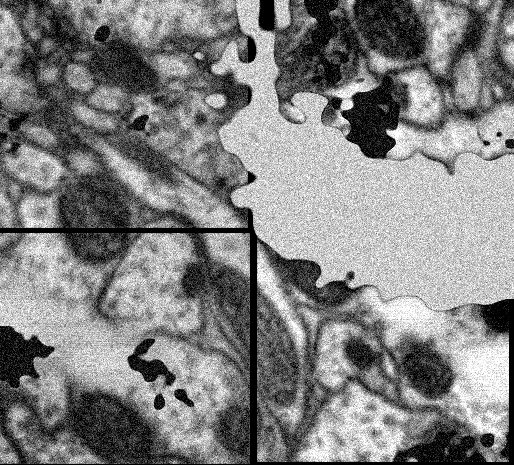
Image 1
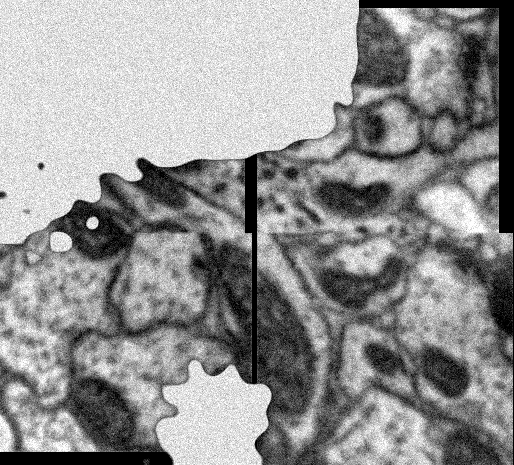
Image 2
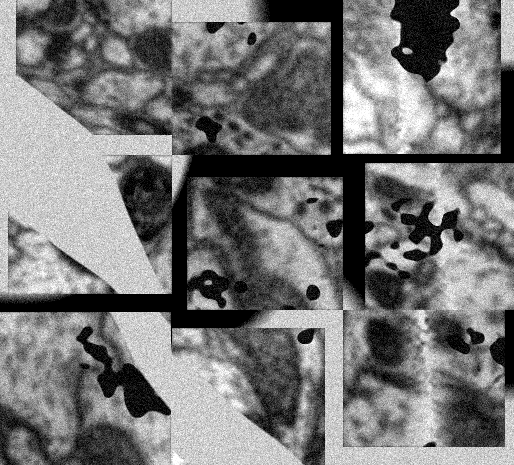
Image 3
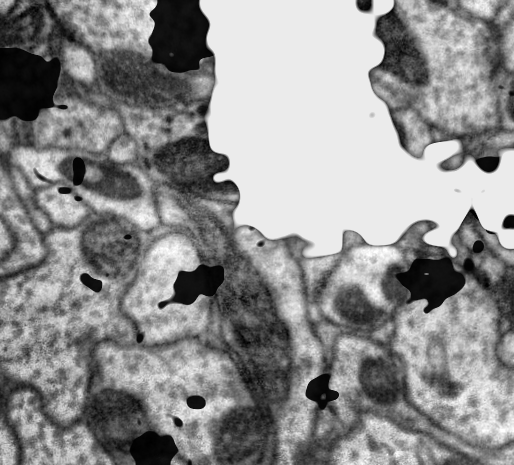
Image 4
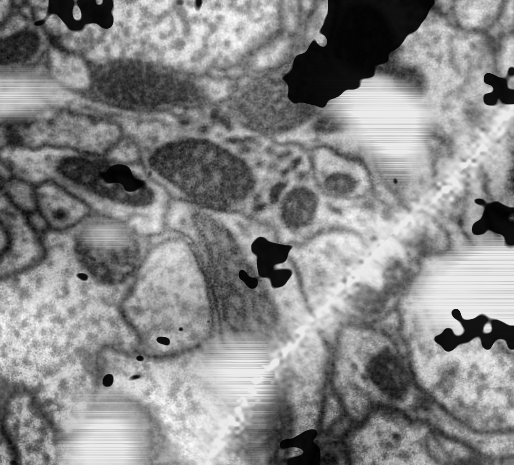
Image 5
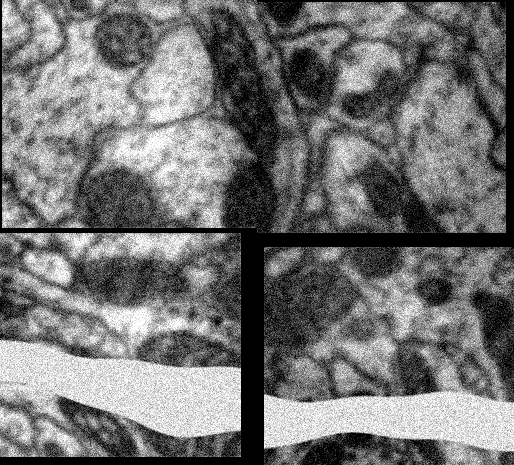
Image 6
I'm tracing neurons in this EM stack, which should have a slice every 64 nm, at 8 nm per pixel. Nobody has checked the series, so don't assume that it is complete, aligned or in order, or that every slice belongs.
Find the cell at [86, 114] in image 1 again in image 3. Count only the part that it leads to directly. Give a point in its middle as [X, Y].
[164, 110]

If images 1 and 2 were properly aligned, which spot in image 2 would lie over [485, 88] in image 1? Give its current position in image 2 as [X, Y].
[469, 106]

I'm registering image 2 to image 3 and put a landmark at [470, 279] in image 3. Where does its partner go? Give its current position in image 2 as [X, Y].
[444, 303]

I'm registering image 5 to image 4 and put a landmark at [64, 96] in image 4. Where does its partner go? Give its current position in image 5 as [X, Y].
[58, 105]

